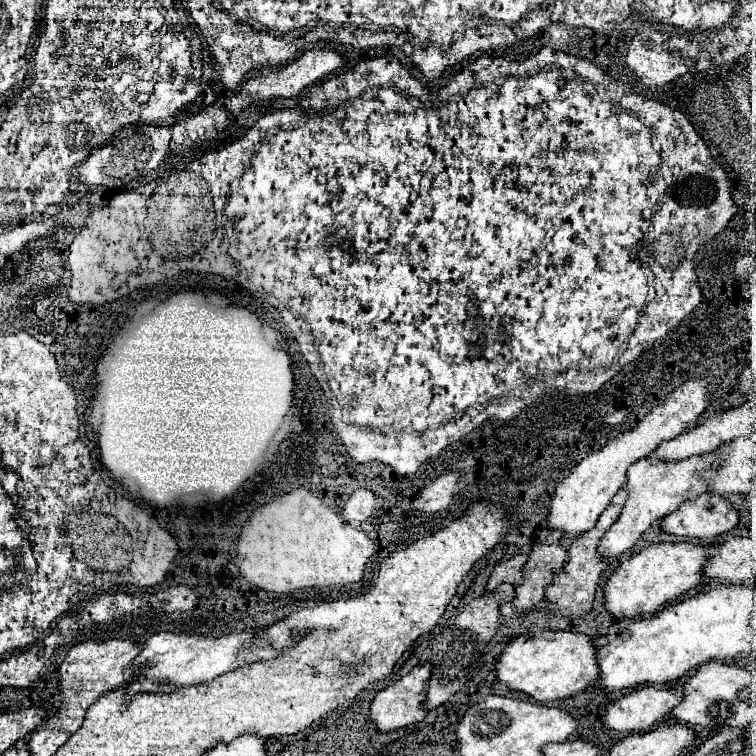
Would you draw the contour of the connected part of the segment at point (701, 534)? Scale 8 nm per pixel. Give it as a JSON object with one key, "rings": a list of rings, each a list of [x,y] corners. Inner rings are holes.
{"rings":[[[699,496],[681,504],[675,512],[661,518],[659,526],[667,534],[675,534],[689,540],[703,540],[727,530],[733,530],[739,522],[739,516],[731,502],[719,496]]]}

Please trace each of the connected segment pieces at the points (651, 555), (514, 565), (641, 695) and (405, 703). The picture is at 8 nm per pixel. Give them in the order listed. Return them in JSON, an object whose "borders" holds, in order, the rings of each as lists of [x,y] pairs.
{"borders":[[[[679,542],[679,544],[651,544],[649,548],[641,550],[625,558],[619,568],[607,578],[603,586],[603,606],[615,620],[627,618],[645,618],[653,616],[663,604],[669,600],[679,598],[681,594],[705,584],[705,576],[701,576],[701,568],[705,568],[705,560],[709,560],[709,548]]],[[[517,554],[517,556],[513,556],[513,558],[501,562],[499,566],[495,566],[493,572],[491,572],[491,578],[489,578],[489,582],[487,582],[487,592],[493,590],[493,588],[495,588],[497,584],[501,584],[501,582],[509,582],[509,584],[519,586],[519,584],[523,582],[521,568],[523,568],[523,564],[527,562],[527,558],[529,558],[527,554]]],[[[635,688],[633,692],[611,702],[601,720],[609,730],[617,732],[649,730],[653,724],[669,718],[669,708],[679,704],[679,700],[681,694],[667,688]]],[[[431,664],[415,666],[407,676],[381,690],[371,702],[371,718],[377,730],[391,732],[415,722],[421,722],[427,712],[423,710],[427,692],[425,680],[431,678]]]]}

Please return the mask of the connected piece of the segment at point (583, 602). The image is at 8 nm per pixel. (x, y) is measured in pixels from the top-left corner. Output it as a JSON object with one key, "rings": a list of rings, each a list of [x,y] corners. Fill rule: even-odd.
{"rings":[[[627,490],[617,492],[613,500],[615,500],[615,506],[613,506],[613,508],[607,506],[607,508],[601,512],[601,516],[599,516],[595,528],[583,532],[581,536],[577,536],[577,538],[571,542],[571,546],[569,546],[569,560],[567,560],[565,566],[555,574],[553,582],[549,584],[549,588],[547,588],[547,592],[545,592],[545,598],[547,598],[549,602],[555,602],[557,608],[561,610],[561,614],[565,614],[565,616],[581,618],[581,616],[585,616],[585,612],[591,610],[591,604],[593,604],[593,598],[595,598],[597,582],[599,582],[601,574],[609,568],[609,560],[603,560],[603,558],[599,556],[599,552],[597,552],[599,540],[601,540],[601,536],[607,532],[607,530],[605,530],[605,512],[607,512],[607,518],[609,518],[611,524],[613,524],[613,522],[617,520],[617,516],[621,514],[621,508],[623,508],[623,504],[625,504],[625,500],[627,500]]]}

